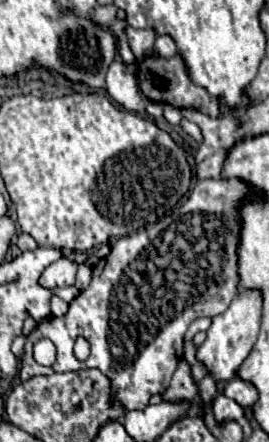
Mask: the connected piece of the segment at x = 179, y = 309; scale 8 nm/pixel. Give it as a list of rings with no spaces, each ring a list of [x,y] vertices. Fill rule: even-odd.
[[[199,180],[189,192],[187,200],[171,212],[171,218],[147,226],[137,234],[117,238],[109,256],[97,264],[91,284],[69,304],[67,314],[47,316],[27,336],[19,380],[25,382],[33,376],[49,374],[49,368],[39,366],[31,354],[33,344],[39,338],[49,338],[57,348],[57,362],[51,366],[53,372],[99,368],[105,372],[105,376],[109,376],[117,400],[121,400],[127,410],[143,410],[153,394],[163,394],[167,390],[169,380],[183,358],[183,336],[191,322],[203,316],[213,318],[225,312],[231,300],[239,294],[237,232],[241,228],[241,220],[237,216],[237,206],[249,196],[251,188],[243,180]],[[77,336],[83,336],[91,346],[91,356],[87,360],[77,360],[73,354]]]

